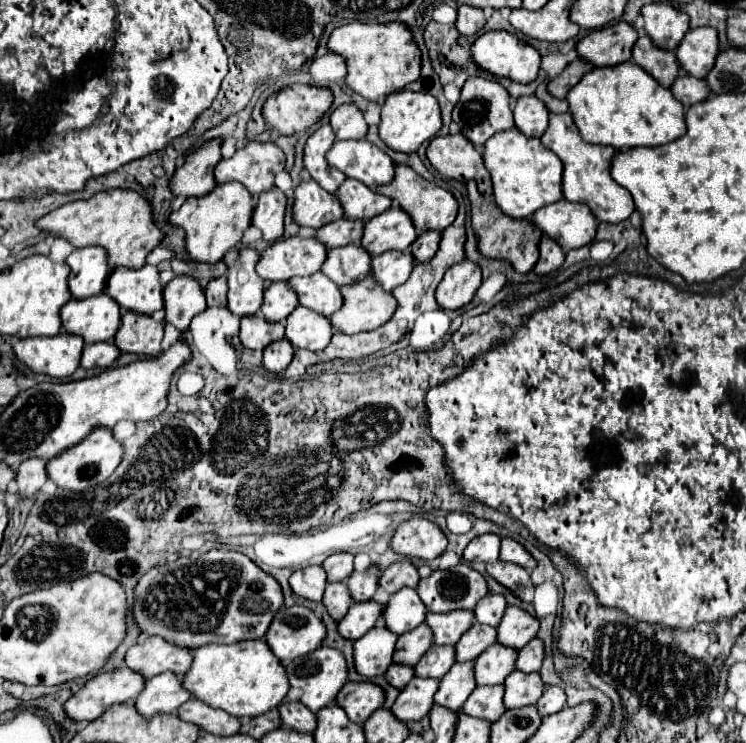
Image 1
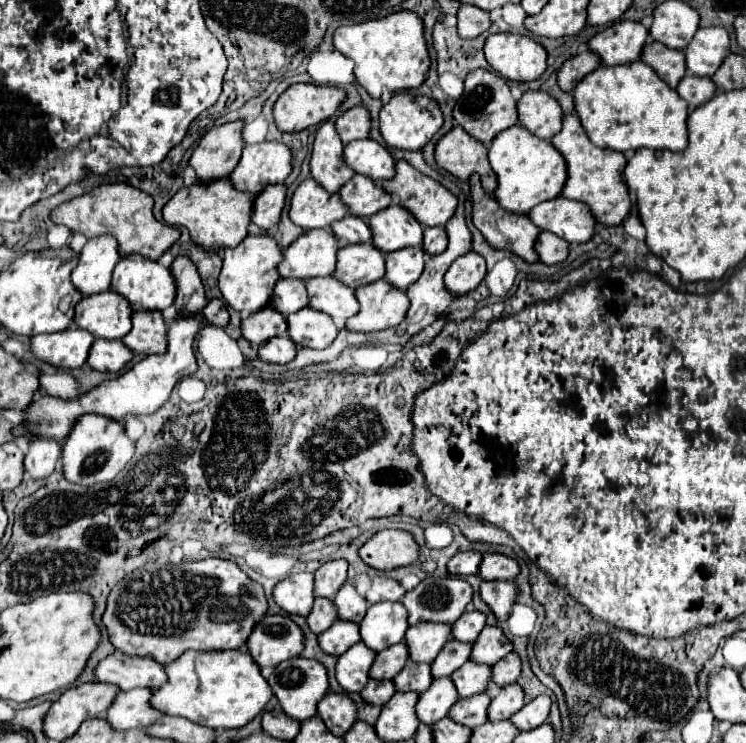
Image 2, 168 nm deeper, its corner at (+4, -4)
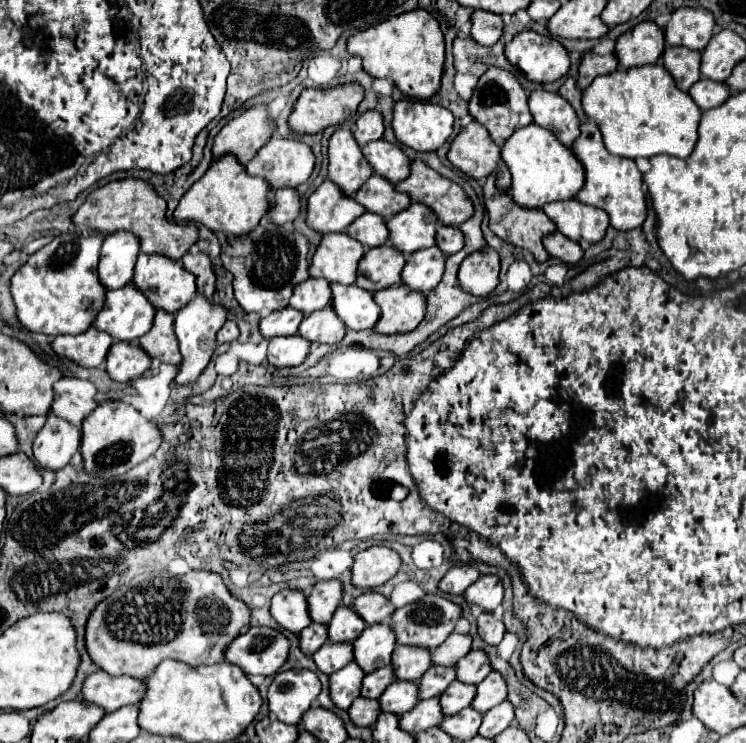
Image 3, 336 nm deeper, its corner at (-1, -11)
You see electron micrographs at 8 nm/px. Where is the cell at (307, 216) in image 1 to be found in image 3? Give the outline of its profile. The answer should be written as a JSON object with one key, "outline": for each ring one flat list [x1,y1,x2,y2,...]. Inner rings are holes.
{"outline":[[324,180,308,198,308,226,316,232,346,232,346,228,366,212,354,198,342,194,342,190]]}

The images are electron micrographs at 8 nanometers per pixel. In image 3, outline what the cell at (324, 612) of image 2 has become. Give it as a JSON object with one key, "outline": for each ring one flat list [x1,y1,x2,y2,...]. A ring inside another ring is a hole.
{"outline":[[310,624,308,628,304,628,300,634,300,650,308,656,312,656,326,640,328,640,328,634,326,634,326,626,324,624]]}

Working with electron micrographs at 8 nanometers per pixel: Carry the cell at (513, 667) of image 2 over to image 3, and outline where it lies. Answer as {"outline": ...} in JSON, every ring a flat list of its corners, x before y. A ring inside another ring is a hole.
{"outline":[[490,672,486,676,486,680,482,680,476,686,476,696,474,696,474,700,472,700,470,706,474,706,476,712,486,714,490,708,494,708,500,702,504,702,506,694,508,694,508,690,506,690,504,678,498,672]]}

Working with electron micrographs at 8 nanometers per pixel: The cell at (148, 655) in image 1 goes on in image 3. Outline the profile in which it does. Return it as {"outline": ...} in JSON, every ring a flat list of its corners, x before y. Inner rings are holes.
{"outline":[[106,672,90,674,82,684,82,702,96,704,106,712,120,710,128,704,140,702,140,692,144,692,144,682,132,676,108,676]]}

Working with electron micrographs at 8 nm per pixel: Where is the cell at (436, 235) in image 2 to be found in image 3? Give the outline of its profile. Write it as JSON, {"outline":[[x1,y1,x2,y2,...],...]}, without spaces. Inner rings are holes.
{"outline":[[438,226,438,234,436,234,436,246,444,252,444,254,454,254,464,246,464,236,460,232,460,228,456,226]]}

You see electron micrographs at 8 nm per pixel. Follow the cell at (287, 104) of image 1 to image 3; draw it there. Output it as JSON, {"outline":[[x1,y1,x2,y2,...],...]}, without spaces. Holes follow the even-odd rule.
{"outline":[[348,82,348,86,336,86,330,90,306,88,306,90,302,90,300,98,296,100,288,124,300,134,324,132,328,126,338,126,338,124,346,122,350,116,354,116,358,110,358,104,362,100,364,100,364,88,356,82]]}

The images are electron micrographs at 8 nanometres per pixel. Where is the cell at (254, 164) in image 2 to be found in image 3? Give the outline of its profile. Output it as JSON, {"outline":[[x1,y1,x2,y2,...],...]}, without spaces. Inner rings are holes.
{"outline":[[272,136,246,164,246,170,252,176,266,178,272,190,278,190,304,184,310,178,314,164,316,158,308,144,294,138]]}

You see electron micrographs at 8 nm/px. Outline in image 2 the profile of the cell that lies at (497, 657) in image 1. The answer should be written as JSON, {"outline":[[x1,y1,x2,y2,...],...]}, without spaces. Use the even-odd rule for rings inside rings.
{"outline":[[467,661,467,665,463,665,461,669,457,669,451,679,455,681,457,693,459,697,469,697,481,691,487,691,493,679,493,671,491,665,479,665,475,661]]}

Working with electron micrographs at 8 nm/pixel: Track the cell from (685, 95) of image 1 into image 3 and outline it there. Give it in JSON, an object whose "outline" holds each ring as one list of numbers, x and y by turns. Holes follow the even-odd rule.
{"outline":[[702,78,690,88,690,96,702,110,708,110,708,108,720,106,722,102,726,102,726,98,730,96,730,88,724,82]]}

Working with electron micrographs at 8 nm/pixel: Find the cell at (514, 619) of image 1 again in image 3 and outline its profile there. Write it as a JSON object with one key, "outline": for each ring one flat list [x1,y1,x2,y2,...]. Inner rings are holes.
{"outline":[[482,650,468,652,468,656,464,656,456,664,456,680,464,682,464,684,474,684,476,686,490,672,492,672,492,668,488,668,488,658,486,658,486,654]]}

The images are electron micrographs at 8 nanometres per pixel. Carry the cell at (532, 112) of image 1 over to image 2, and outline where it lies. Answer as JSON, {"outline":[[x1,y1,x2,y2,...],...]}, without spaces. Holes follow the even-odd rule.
{"outline":[[529,91,517,101,519,125,529,133,551,139,561,129,561,107,559,103,543,91]]}

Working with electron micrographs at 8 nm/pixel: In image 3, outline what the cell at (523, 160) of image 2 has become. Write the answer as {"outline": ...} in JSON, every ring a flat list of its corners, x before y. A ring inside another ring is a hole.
{"outline":[[528,124,516,130,502,146,502,158,512,172,512,188,510,196,524,208,542,208,544,204,554,200,574,198,578,190,584,186,584,166,576,158,576,154,566,148,554,132,538,124]]}

